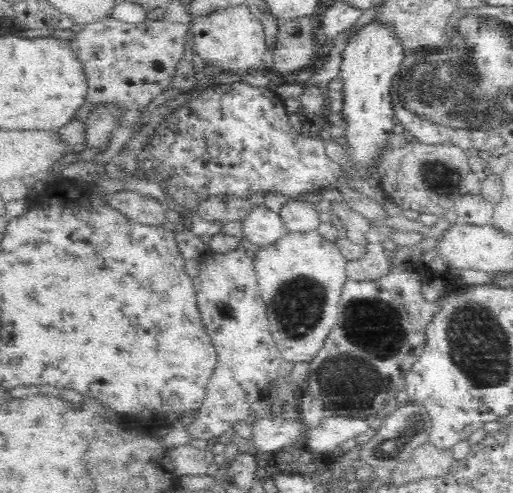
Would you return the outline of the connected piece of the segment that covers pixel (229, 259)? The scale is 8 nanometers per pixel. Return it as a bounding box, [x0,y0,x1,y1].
[154,239,285,453]

